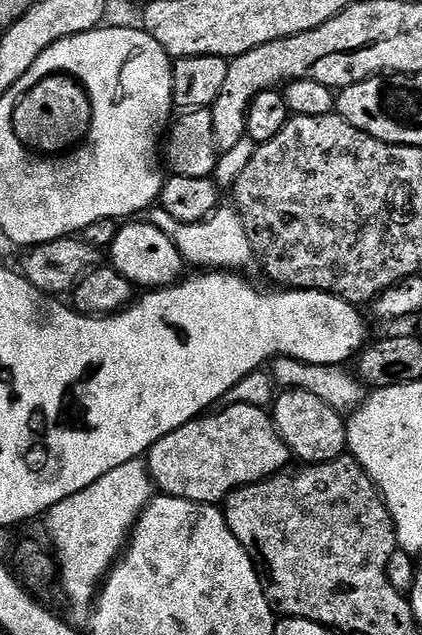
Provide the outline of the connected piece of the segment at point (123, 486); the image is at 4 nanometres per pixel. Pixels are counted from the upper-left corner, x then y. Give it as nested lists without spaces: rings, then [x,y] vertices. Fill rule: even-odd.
[[[140,459],[130,460],[103,475],[92,486],[57,502],[57,506],[45,513],[47,528],[55,539],[53,556],[57,561],[57,576],[59,572],[73,615],[86,617],[90,613],[107,573],[122,557],[132,528],[154,494],[146,463]]]

